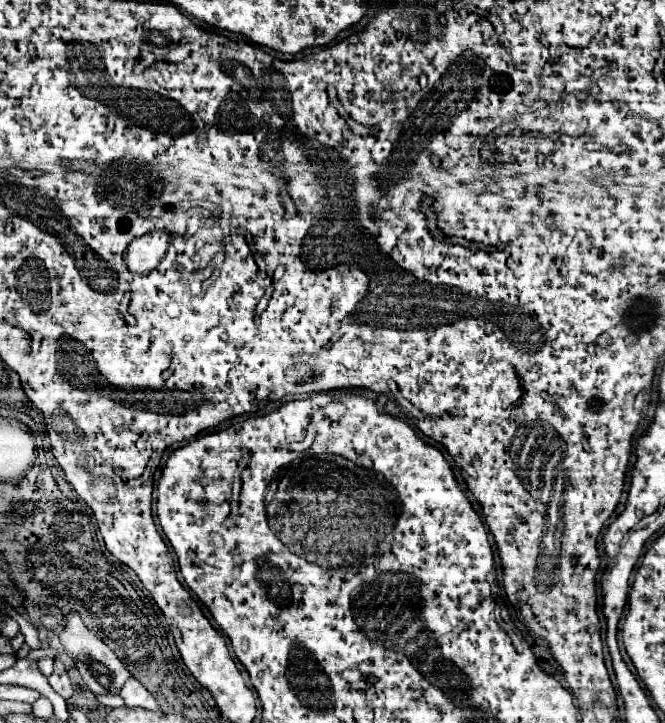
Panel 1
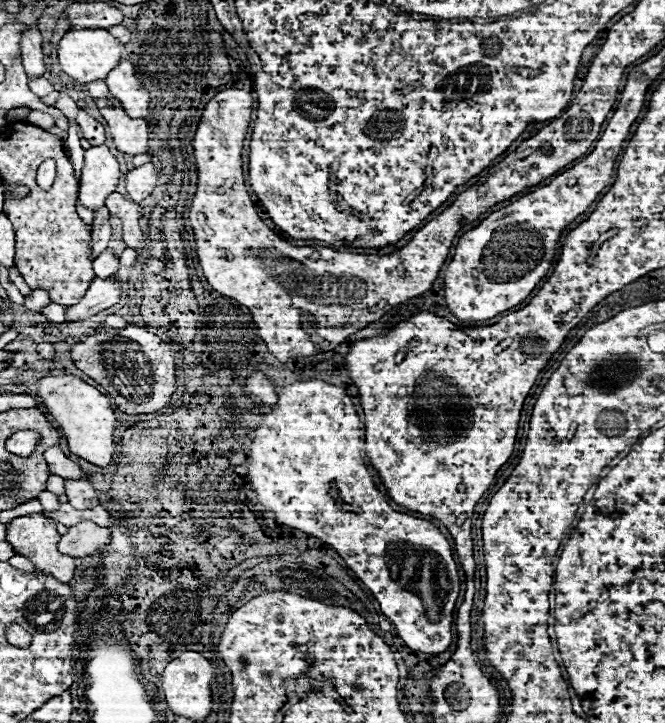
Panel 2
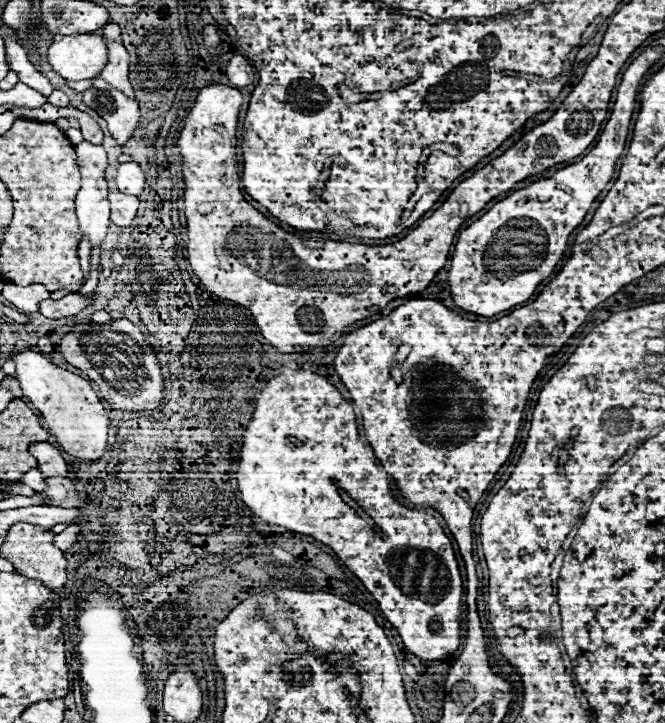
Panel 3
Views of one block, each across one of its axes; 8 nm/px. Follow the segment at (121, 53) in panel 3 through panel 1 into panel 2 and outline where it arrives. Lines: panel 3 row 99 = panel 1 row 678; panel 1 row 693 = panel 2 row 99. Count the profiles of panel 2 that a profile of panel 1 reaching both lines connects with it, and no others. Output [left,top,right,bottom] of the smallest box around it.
[106,58,150,120]

